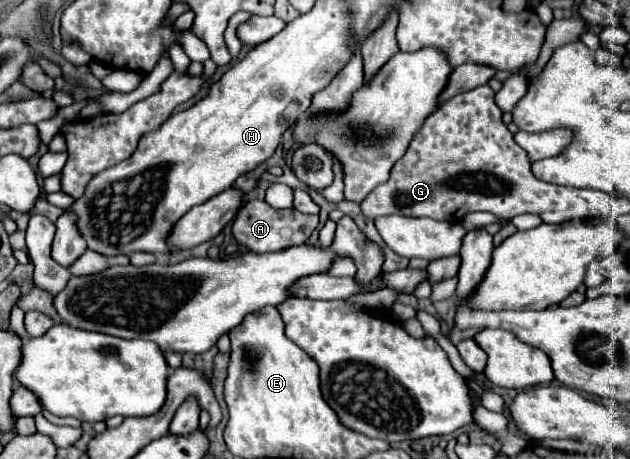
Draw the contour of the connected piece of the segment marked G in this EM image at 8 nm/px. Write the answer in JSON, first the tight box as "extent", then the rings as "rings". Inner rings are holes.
{"extent":[361,86,611,224],"rings":[[[477,86],[469,92],[457,94],[451,100],[445,100],[435,114],[431,114],[423,128],[413,138],[409,150],[391,170],[391,178],[385,184],[373,188],[367,198],[361,202],[361,210],[369,218],[385,216],[385,214],[401,214],[401,216],[425,216],[433,220],[445,222],[461,222],[467,212],[491,212],[499,218],[515,218],[519,214],[531,212],[541,216],[547,224],[561,224],[575,218],[607,218],[611,216],[609,202],[611,196],[599,190],[587,188],[569,188],[541,182],[531,172],[531,162],[527,162],[527,154],[513,140],[513,134],[501,122],[501,110],[495,104],[495,92],[491,86]]]}

